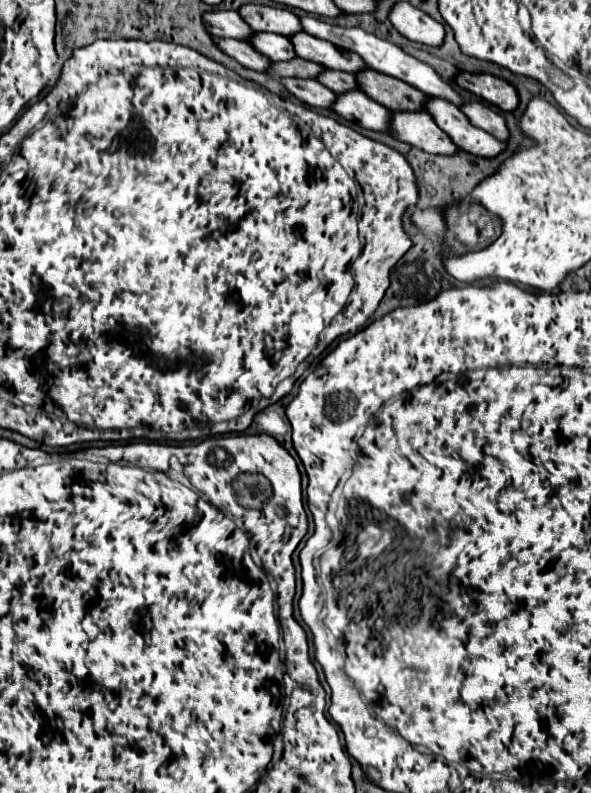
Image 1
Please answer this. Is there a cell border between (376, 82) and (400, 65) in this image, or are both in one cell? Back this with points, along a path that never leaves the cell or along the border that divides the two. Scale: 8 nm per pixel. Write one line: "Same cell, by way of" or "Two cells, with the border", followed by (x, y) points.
Two cells, with the border (370, 68), (379, 71), (379, 73), (390, 75), (395, 79), (400, 79), (416, 87), (425, 95), (428, 95), (428, 97)

